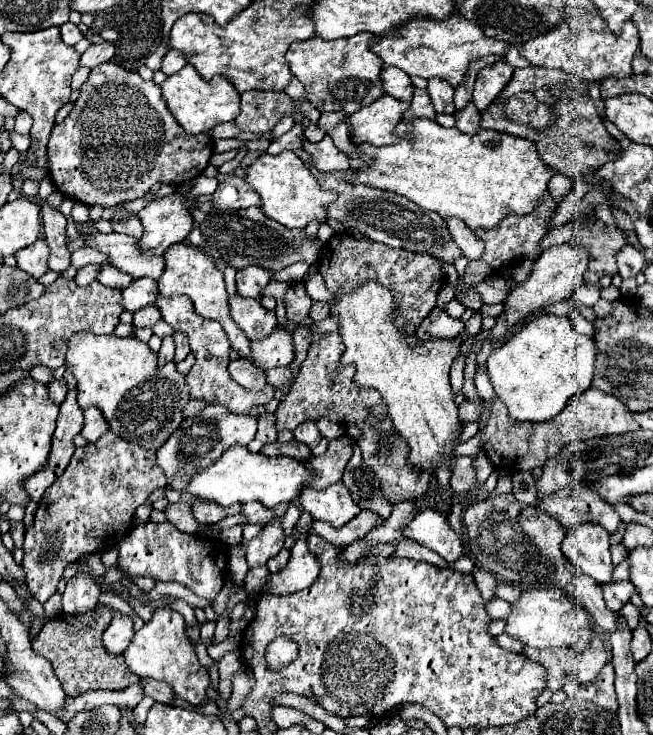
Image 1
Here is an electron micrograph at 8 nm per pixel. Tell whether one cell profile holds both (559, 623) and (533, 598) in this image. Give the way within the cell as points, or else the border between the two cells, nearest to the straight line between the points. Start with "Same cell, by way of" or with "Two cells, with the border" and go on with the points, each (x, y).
Same cell, by way of (553, 613)

